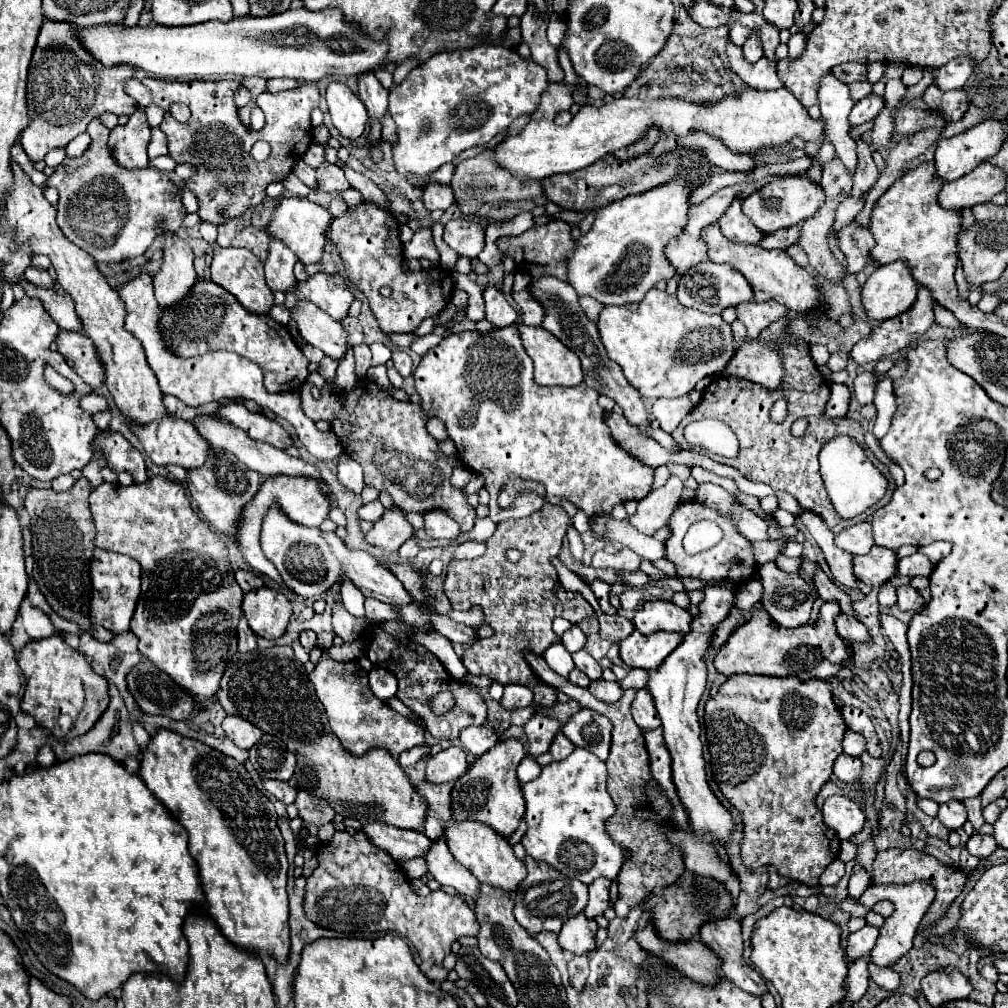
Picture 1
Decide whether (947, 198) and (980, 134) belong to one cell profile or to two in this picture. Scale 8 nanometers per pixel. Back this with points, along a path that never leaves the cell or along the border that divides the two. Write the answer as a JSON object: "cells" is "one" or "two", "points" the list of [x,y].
{"cells":"two","points":[[943,183],[957,180],[960,176],[968,174],[978,164],[986,161]]}

